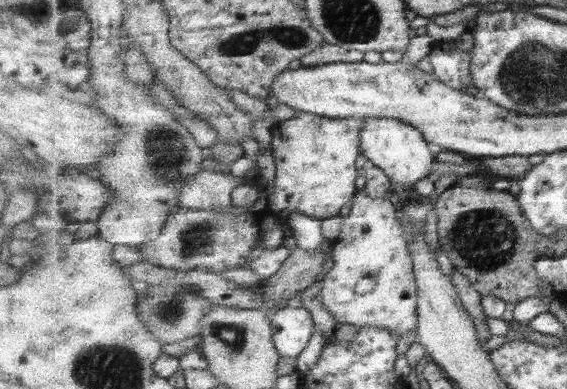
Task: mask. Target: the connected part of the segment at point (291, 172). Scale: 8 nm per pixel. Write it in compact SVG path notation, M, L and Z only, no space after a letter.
M296 111L293 117L276 122L272 127L272 145L276 163L275 179L268 184L264 176L260 175L257 178L255 185L258 186L260 198L256 200L256 204L250 208L238 207L237 214L231 214L230 211L219 213L196 208L178 208L167 220L165 230L158 240L143 243L138 247L143 255L143 261L150 261L156 266L177 271L200 268L220 273L229 268L243 269L249 266L254 249L264 242L270 230L280 228L284 235L291 233L289 218L295 212L302 212L320 220L338 216L340 208L344 208L357 194L356 160L358 160L358 154L362 154L360 131L364 121L362 117L333 119L311 112Z

